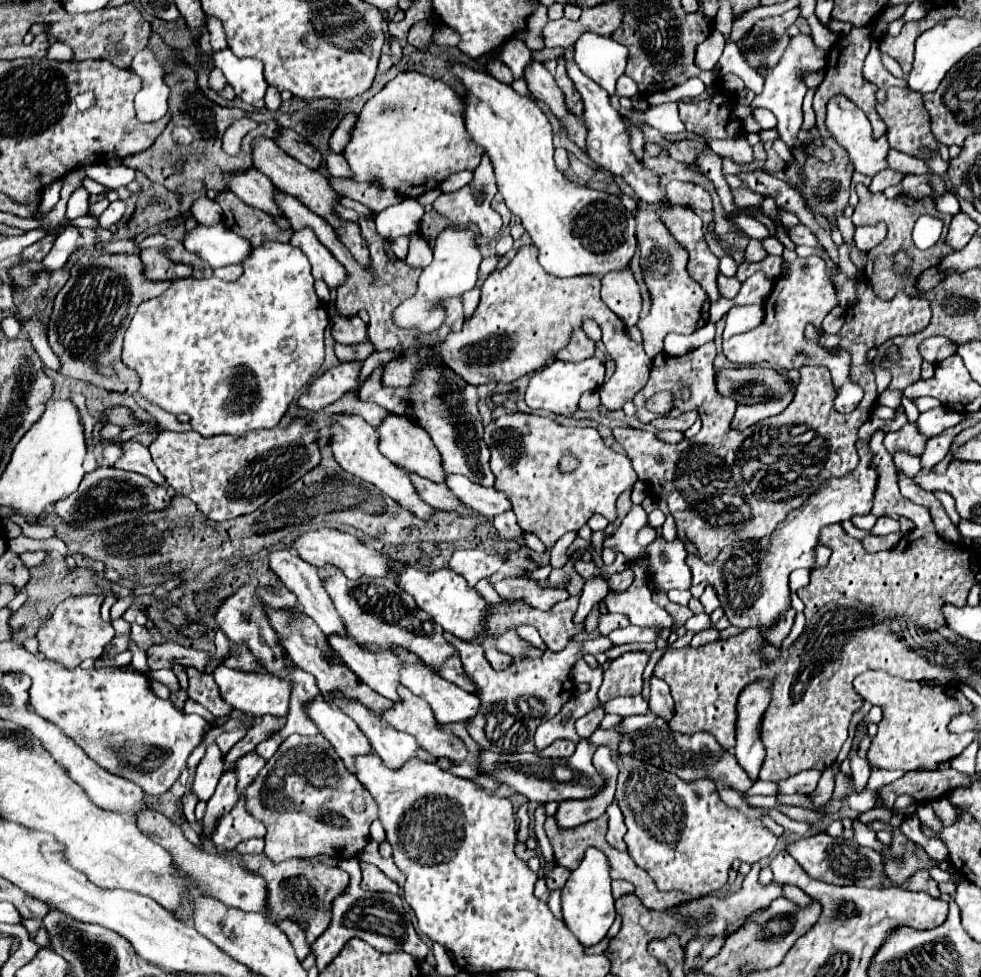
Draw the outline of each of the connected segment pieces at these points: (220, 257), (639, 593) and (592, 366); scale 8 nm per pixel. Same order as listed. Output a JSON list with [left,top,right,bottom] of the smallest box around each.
[[182,224,252,268],[604,526,673,627],[526,358,604,416]]

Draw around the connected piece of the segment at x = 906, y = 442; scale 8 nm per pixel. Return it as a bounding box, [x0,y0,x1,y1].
[884,424,928,454]

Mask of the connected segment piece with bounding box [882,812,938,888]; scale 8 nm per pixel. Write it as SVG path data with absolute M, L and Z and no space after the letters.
M894 812L890 824L892 824L892 842L888 844L888 852L884 852L884 888L886 886L902 886L916 870L930 870L932 866L936 866L936 860L920 860L916 856L916 844L906 838L900 832L900 826L904 822L904 814Z

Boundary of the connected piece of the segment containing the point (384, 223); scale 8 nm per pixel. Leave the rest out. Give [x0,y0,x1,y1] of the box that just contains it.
[376,198,424,240]

